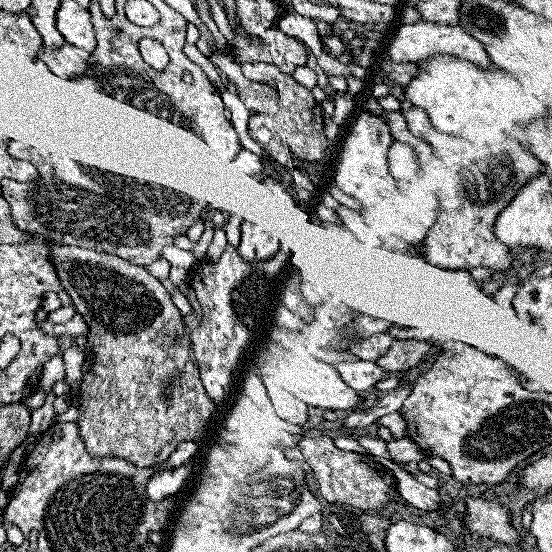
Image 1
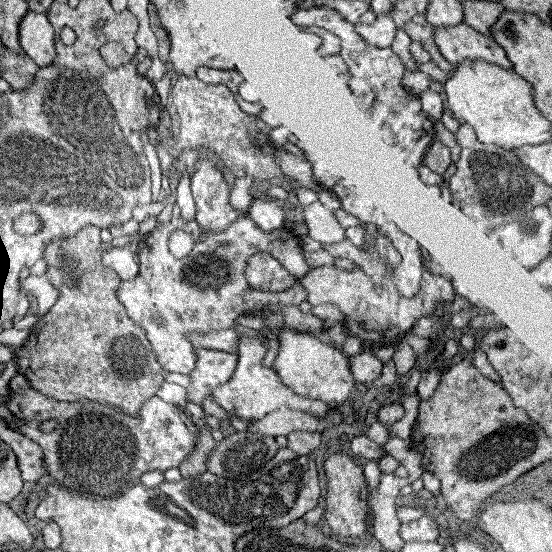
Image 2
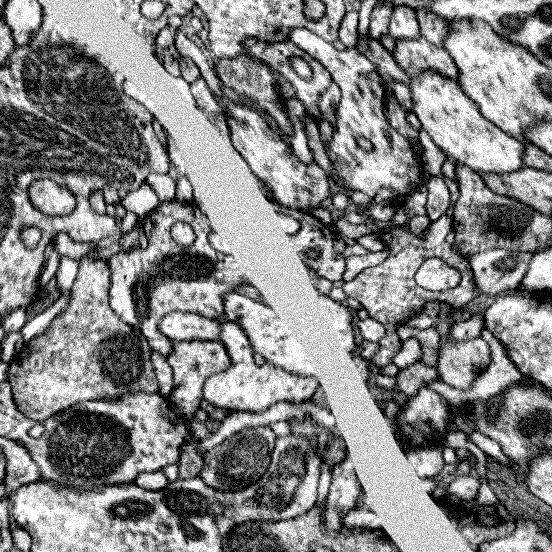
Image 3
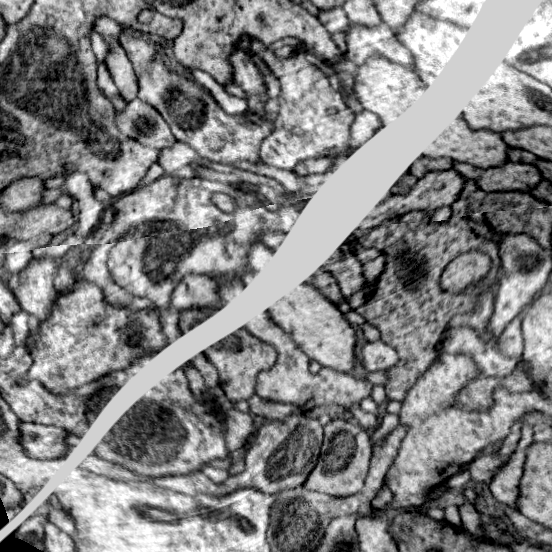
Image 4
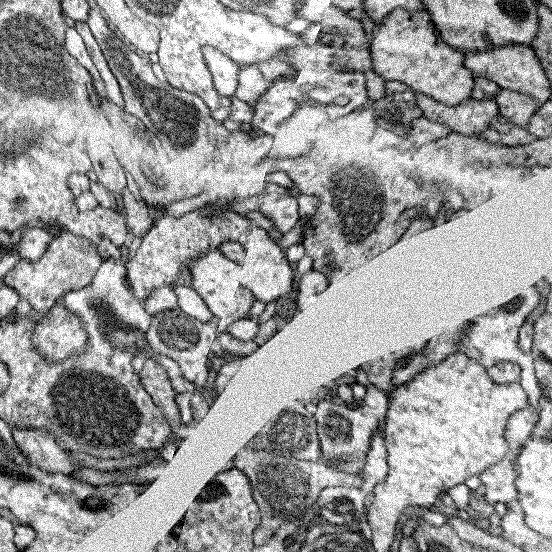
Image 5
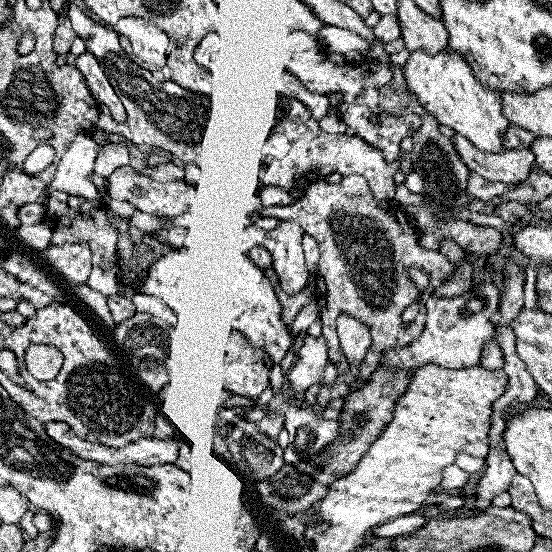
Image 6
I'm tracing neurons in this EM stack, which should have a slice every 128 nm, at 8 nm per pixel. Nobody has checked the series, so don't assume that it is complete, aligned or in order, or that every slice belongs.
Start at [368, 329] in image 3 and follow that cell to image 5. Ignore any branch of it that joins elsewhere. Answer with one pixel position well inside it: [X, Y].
[312, 288]

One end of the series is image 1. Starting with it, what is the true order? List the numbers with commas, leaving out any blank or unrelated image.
1, 2, 3, 4, 5, 6

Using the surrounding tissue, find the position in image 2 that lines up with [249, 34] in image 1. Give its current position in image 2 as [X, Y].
[195, 36]

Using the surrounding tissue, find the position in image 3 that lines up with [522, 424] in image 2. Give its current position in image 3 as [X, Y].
[547, 392]

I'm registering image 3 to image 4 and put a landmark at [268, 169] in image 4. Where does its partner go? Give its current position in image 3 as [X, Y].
[336, 198]

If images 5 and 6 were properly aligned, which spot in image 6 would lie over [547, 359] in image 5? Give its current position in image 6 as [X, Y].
[529, 349]

